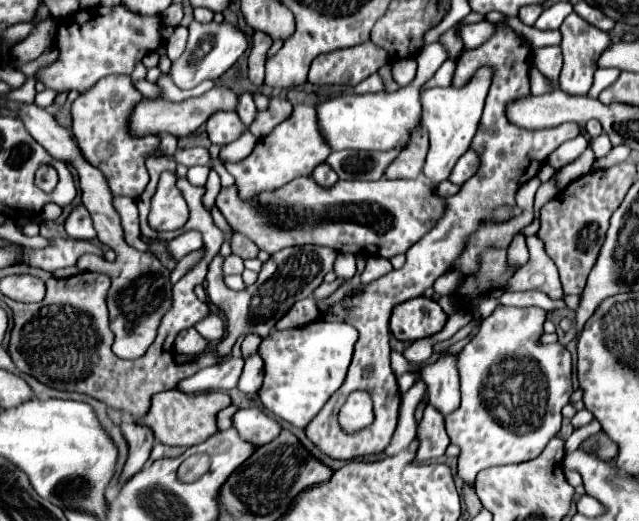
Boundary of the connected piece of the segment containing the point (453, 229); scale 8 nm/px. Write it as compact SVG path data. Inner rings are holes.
M497 22L493 36L487 42L483 42L479 48L461 50L451 86L465 86L465 82L469 82L481 66L489 66L493 70L493 82L485 100L483 116L471 140L471 150L479 156L481 166L461 186L461 190L455 196L445 200L441 218L435 222L429 234L425 234L417 244L413 244L407 250L407 262L401 270L391 270L379 280L367 286L361 286L363 292L331 308L331 310L345 310L349 306L349 310L345 312L345 320L357 328L359 340L355 344L355 354L353 354L353 360L341 390L337 390L327 400L327 404L321 408L321 414L317 414L305 428L307 438L323 454L335 460L353 462L353 460L375 460L385 452L397 428L397 414L401 404L397 378L389 364L389 352L391 352L389 318L393 308L409 298L421 296L425 288L431 288L433 282L441 274L445 274L451 268L453 260L463 252L463 246L469 234L475 232L483 222L491 222L491 210L501 204L515 206L515 192L519 190L519 186L531 180L533 176L537 176L539 168L543 166L543 162L555 148L559 148L563 142L577 138L581 134L581 126L569 124L569 122L555 128L545 128L545 130L525 130L507 120L507 114L505 114L507 104L531 94L529 90L531 64L533 64L531 46L519 34L515 34L515 30L507 22ZM353 390L369 390L373 398L373 408L375 408L375 422L367 426L365 430L361 430L361 434L347 436L347 434L341 434L341 428L337 426L337 410L341 408L341 402L345 402L345 398Z

